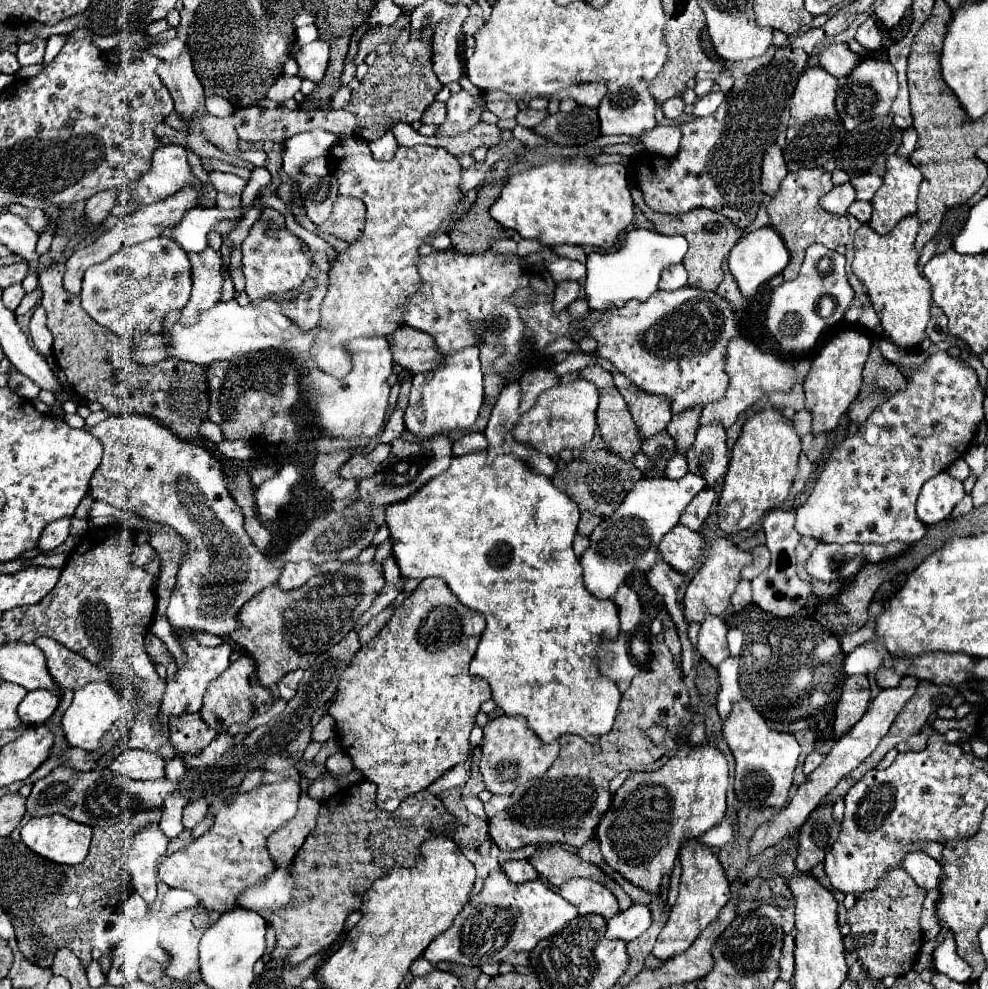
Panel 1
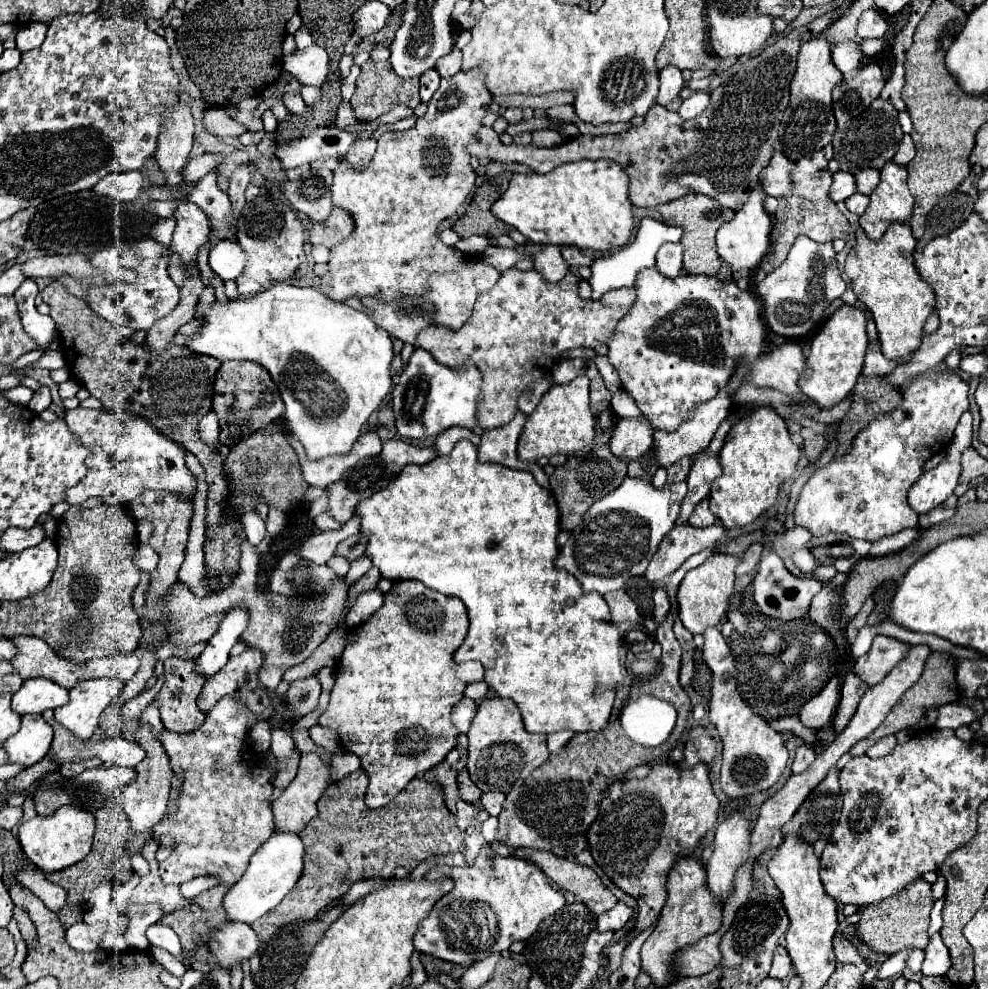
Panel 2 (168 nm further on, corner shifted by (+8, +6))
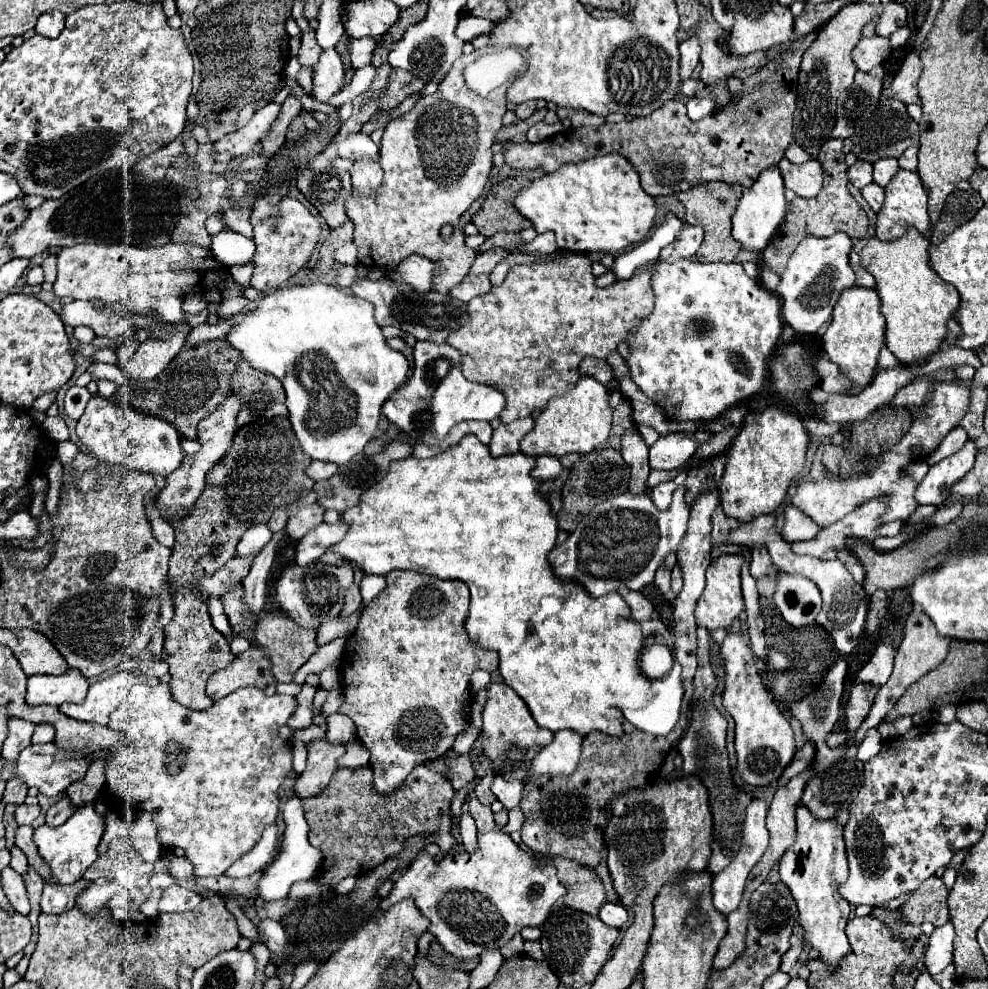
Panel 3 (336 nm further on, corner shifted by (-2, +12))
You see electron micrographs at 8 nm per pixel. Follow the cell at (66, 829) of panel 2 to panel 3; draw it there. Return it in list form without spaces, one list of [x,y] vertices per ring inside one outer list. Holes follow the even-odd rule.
[[[85,805],[85,807],[77,809],[69,817],[69,821],[59,827],[43,825],[43,827],[35,829],[35,835],[33,835],[35,845],[39,847],[39,855],[47,863],[49,873],[51,873],[51,877],[47,881],[55,883],[55,885],[71,885],[71,883],[79,881],[83,877],[83,873],[87,871],[87,867],[97,859],[97,845],[101,841],[103,831],[105,831],[105,823],[95,813],[93,805]]]

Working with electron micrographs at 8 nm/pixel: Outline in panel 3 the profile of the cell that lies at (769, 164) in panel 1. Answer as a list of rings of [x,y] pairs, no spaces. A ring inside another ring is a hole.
[[[787,159],[779,161],[779,169],[785,179],[785,187],[795,191],[799,197],[815,197],[823,187],[823,167],[817,159],[803,165],[793,165]]]

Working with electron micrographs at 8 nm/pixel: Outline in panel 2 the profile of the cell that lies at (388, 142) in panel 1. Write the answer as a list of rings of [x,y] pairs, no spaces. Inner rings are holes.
[[[373,137],[359,141],[359,143],[353,143],[353,147],[349,149],[347,161],[351,163],[351,167],[361,167],[373,159],[375,149],[377,149],[377,141]]]

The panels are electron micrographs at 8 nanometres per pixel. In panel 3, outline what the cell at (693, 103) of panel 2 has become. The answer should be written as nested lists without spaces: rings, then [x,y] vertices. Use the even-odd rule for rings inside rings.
[[[697,95],[687,101],[687,117],[691,121],[699,121],[699,119],[711,115],[713,111],[715,111],[715,101],[709,95],[705,95],[705,97]]]

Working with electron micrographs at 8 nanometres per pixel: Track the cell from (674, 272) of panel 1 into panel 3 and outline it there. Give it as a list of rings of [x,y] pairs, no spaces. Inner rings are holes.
[[[685,225],[685,229],[677,233],[675,241],[661,249],[659,259],[667,263],[673,263],[677,259],[689,259],[697,253],[701,243],[703,243],[703,229],[699,225]]]

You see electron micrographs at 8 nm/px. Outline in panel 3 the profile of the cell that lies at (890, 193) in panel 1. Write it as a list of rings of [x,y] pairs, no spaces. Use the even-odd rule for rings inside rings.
[[[899,169],[895,179],[891,179],[889,185],[885,187],[885,203],[883,203],[881,211],[877,213],[875,229],[877,229],[877,237],[881,241],[893,241],[893,239],[899,239],[909,227],[915,227],[923,235],[929,233],[931,219],[927,213],[927,191],[925,191],[917,173]]]

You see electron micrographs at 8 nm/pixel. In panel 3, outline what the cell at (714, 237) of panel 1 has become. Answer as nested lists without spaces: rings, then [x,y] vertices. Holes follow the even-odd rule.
[[[711,181],[703,185],[695,185],[693,189],[685,193],[677,193],[677,199],[685,205],[685,221],[693,225],[701,225],[705,229],[705,241],[697,251],[697,259],[701,263],[713,263],[713,261],[725,261],[731,263],[735,255],[739,253],[741,245],[731,237],[731,217],[735,213],[737,201],[741,197],[739,185],[729,185],[723,181]]]

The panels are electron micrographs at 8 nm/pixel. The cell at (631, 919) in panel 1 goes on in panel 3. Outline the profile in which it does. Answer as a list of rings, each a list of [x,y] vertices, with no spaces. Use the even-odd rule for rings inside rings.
[[[603,903],[599,909],[599,919],[609,927],[621,929],[629,921],[629,913],[621,903]]]

